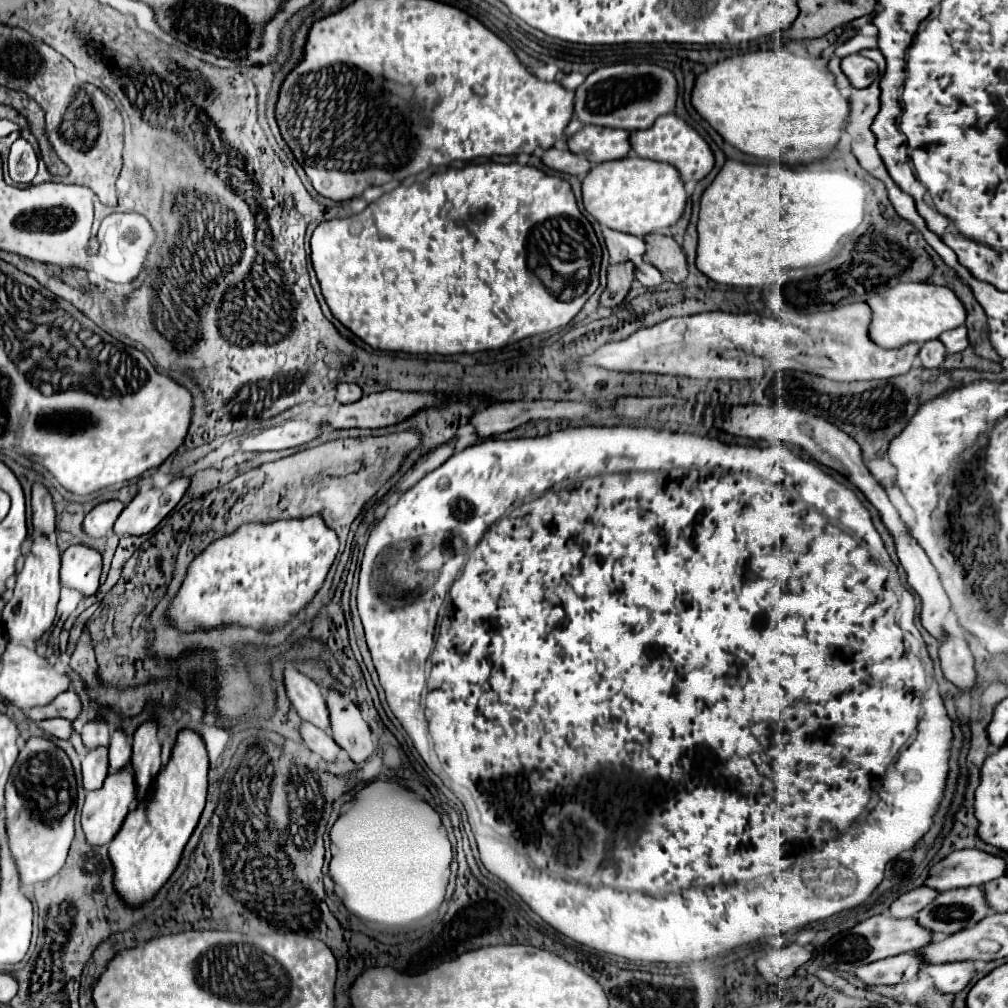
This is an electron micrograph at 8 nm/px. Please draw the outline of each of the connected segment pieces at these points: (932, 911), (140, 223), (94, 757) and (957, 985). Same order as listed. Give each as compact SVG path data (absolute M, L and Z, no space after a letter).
M965 887L941 893L915 917L919 925L933 931L935 937L953 935L965 927L979 923L991 909L983 899L981 887Z
M111 213L103 219L99 231L99 253L97 255L97 271L91 273L101 279L109 279L115 283L133 281L143 269L149 247L155 241L155 233L149 221L139 213Z
M97 747L95 751L89 751L83 759L83 787L87 791L101 787L107 777L107 769L107 747Z
M973 961L927 965L921 973L929 973L941 993L961 993L975 977L975 965Z

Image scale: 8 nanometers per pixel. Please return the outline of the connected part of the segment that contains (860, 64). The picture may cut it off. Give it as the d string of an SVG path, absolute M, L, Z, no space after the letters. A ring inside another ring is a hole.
M849 55L841 61L841 69L843 73L849 77L851 85L857 89L869 87L877 75L879 75L879 67L875 61L863 57L863 55Z

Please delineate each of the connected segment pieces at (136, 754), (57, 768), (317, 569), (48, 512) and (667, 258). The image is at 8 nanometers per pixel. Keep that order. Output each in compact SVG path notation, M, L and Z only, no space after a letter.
M155 717L149 721L143 721L133 733L131 767L135 771L135 781L139 787L137 799L143 799L153 777L161 769L161 745L157 739L157 719Z
M29 737L21 747L5 785L9 847L23 885L51 879L51 875L63 867L69 845L75 837L75 789L75 773L67 753L49 737Z
M319 515L309 519L291 519L291 521L275 521L275 523L255 523L243 525L233 535L221 537L213 541L189 567L187 579L183 581L179 593L171 601L167 609L169 621L181 631L209 629L223 623L237 621L245 627L255 629L271 629L281 627L289 621L293 613L297 613L315 591L321 587L335 555L339 551L339 539L335 531L331 531Z
M33 483L31 509L33 509L35 531L43 535L53 535L55 533L55 509L53 509L51 493L43 483Z
M651 233L645 235L643 239L647 243L647 251L643 259L655 265L669 281L683 283L687 277L687 263L681 247L673 241L673 237Z

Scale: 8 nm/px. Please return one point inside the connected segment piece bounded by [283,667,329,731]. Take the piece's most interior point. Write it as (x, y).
(305, 696)

